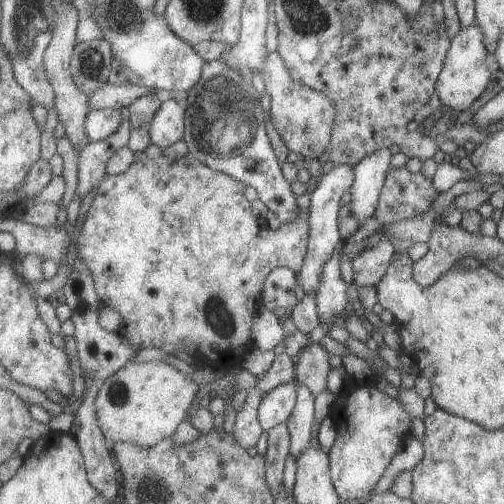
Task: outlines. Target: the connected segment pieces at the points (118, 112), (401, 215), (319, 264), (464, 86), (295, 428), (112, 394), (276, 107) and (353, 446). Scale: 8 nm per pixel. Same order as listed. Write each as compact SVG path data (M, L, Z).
M95 109L86 120L86 133L91 143L107 140L117 133L124 121L122 109Z
M391 168L373 218L387 224L419 216L433 204L438 193L433 178L425 178L422 172Z
M347 163L336 165L333 170L323 174L319 183L312 193L312 204L310 206L310 241L309 250L298 276L298 282L305 290L305 295L317 293L320 289L323 269L327 261L332 257L338 244L343 242L339 236L339 210L341 210L341 198L345 192L350 191L356 174L354 166Z
M474 23L468 28L462 28L452 39L452 45L447 53L446 63L438 78L436 92L442 104L455 112L463 112L487 90L495 65L490 60L490 52L486 47L482 28Z
M299 384L295 408L285 422L291 433L290 454L296 460L311 446L313 422L315 422L315 395L307 385Z
M163 360L129 362L112 374L99 391L96 407L100 427L115 443L153 446L173 436L178 432L179 424L189 418L187 411L194 405L200 386Z
M277 51L269 55L261 77L265 90L271 96L270 121L287 149L298 153L309 162L319 160L330 146L332 134L335 132L336 108L333 101L322 92L296 83Z
M357 385L351 392L337 396L329 414L338 426L335 444L328 452L334 485L343 501L367 498L373 488L377 488L377 482L391 464L399 446L412 433L412 417L398 399L375 386L365 385Z

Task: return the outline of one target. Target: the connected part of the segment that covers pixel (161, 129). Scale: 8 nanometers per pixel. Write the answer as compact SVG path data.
M167 99L149 125L153 144L164 149L186 135L186 112L179 102Z

